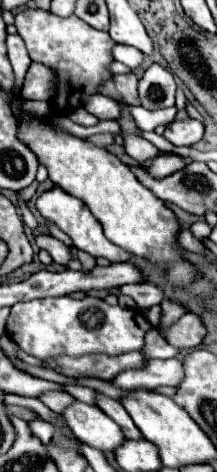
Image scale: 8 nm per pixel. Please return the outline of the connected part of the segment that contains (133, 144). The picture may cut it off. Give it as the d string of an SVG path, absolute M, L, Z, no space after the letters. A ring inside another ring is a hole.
M128 113L122 115L122 119L118 119L118 123L122 125L122 131L124 131L124 149L126 153L136 161L136 163L146 163L148 159L154 159L158 155L170 152L162 152L158 147L154 147L150 141L142 139L136 135L138 127L134 127L132 119L128 117Z

